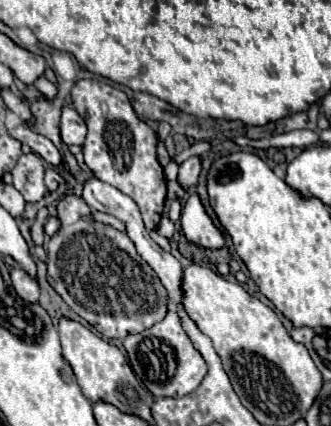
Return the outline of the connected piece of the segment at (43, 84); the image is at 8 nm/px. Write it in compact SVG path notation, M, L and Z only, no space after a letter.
M40 77L36 83L34 83L34 87L44 95L44 97L48 97L48 99L54 99L56 95L58 95L58 89L56 89L56 85L52 85L46 77Z

